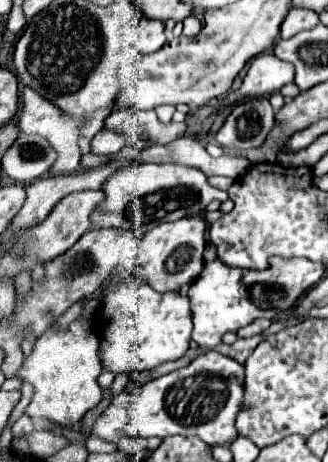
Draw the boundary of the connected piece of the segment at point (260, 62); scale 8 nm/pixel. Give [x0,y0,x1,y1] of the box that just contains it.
[225,53,293,105]

